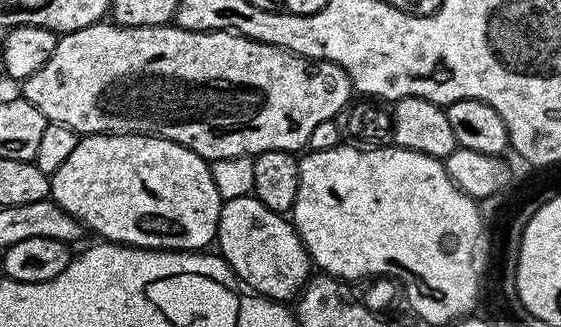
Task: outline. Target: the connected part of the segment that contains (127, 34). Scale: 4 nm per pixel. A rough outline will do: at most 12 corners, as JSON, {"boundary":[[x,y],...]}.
{"boundary":[[229,30],[59,37],[21,83],[80,136],[298,152],[350,78]]}

